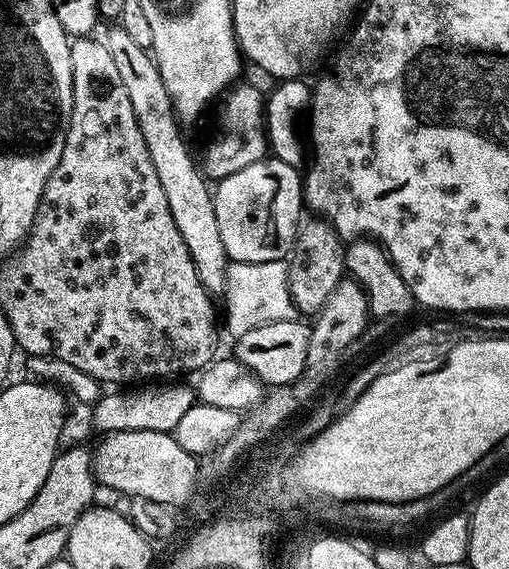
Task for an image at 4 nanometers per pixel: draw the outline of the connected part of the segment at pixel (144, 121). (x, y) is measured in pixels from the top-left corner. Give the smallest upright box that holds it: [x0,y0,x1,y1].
[105,28,229,295]

